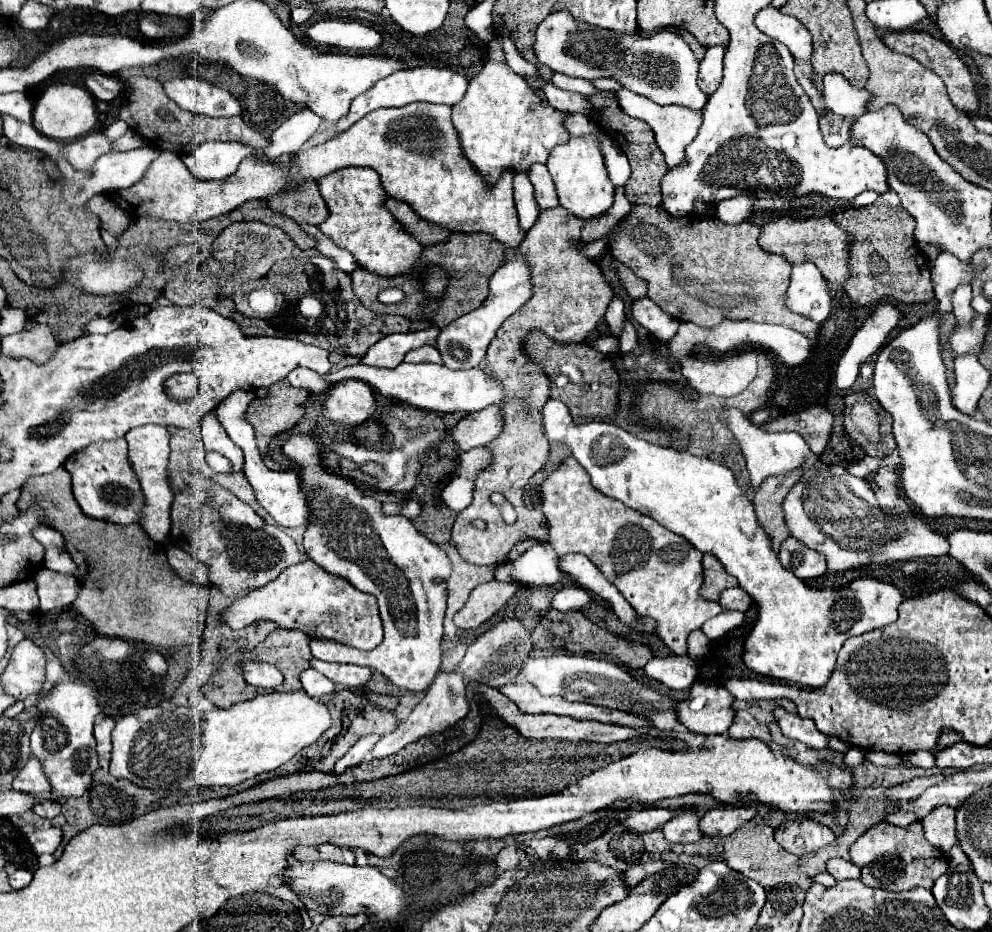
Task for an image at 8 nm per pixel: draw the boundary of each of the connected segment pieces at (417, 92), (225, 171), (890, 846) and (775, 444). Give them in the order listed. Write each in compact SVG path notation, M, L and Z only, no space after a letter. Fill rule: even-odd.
M425 66L425 68L413 68L413 70L395 72L393 76L387 76L383 80L379 80L371 90L367 90L365 94L357 96L351 102L349 114L337 122L337 132L347 130L353 122L361 120L365 114L369 114L369 112L373 112L377 108L391 108L391 106L399 108L399 106L405 106L405 104L411 104L411 102L433 102L433 104L455 106L457 102L463 100L467 88L469 88L469 78L465 74L459 74L459 72L451 70L451 68Z
M203 142L183 156L183 162L199 180L223 180L237 170L243 158L255 152L259 150L241 142Z
M879 822L871 826L859 840L849 848L851 862L861 868L861 882L865 886L883 888L883 890L909 890L915 886L931 888L935 878L945 874L947 858L939 848L933 848L925 840L925 832L921 822L913 822L907 828L899 828L887 822Z
M723 406L723 418L725 418L731 434L735 436L735 440L737 440L737 444L745 456L747 472L749 472L753 488L757 488L771 474L785 474L797 466L803 466L811 456L813 456L813 460L817 460L815 454L805 444L805 440L795 432L769 432L761 426L755 426L743 414L743 410L733 408L733 406Z

